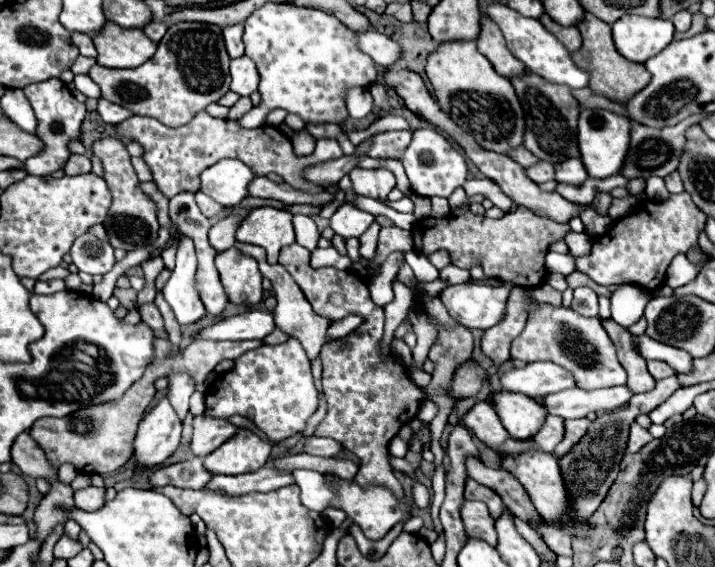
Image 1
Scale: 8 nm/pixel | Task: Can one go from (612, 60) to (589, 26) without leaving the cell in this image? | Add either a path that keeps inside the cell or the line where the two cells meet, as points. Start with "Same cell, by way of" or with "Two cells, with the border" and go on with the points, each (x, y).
Same cell, by way of (605, 40)

